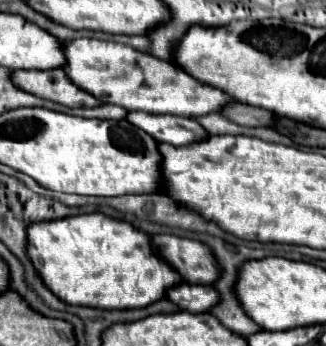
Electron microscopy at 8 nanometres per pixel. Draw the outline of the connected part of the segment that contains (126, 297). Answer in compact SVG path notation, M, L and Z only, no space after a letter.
M90 213L90 215L76 215L76 217L64 217L64 219L54 219L54 221L42 221L38 225L28 225L26 229L26 251L30 253L30 261L36 269L36 273L40 275L40 279L44 281L44 285L62 301L66 301L68 305L84 305L84 307L94 307L94 309L138 309L138 307L146 307L158 299L164 297L164 291L172 285L178 285L182 279L180 275L170 267L166 265L164 261L160 261L150 245L150 237L138 229L134 229L130 223L126 221L120 221L120 219L112 219L112 217L106 217L102 213Z

